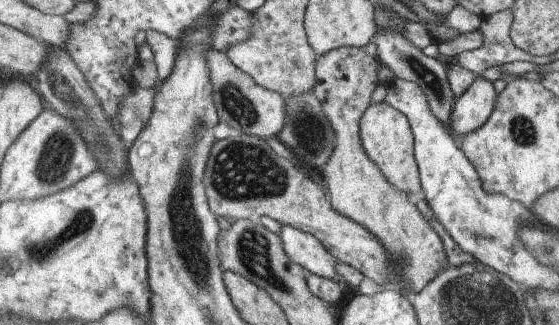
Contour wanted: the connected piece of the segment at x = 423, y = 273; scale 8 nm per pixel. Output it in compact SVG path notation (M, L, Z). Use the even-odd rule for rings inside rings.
M342 47L327 52L317 59L317 83L314 86L317 99L322 102L325 113L332 121L337 143L332 158L323 168L323 180L327 183L328 197L333 207L342 213L342 216L350 217L364 228L367 228L374 236L385 245L385 249L395 257L395 264L401 271L400 292L421 293L426 286L442 272L450 268L450 261L447 257L445 244L442 237L433 227L429 219L422 216L416 204L410 202L408 193L399 191L382 172L382 169L367 154L361 139L361 118L372 104L374 91L380 85L379 68L380 58L368 56L365 47Z

